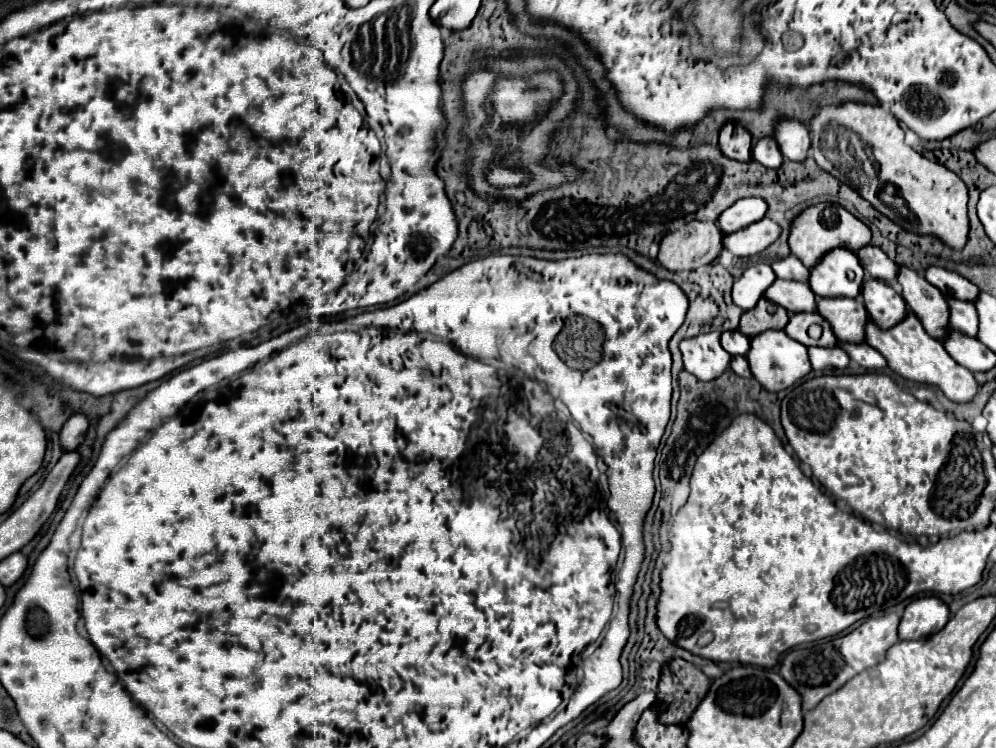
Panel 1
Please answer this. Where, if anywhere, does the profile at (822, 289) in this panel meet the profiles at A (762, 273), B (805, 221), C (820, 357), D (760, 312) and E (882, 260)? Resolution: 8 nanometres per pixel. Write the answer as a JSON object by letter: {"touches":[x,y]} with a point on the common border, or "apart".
{"A":"apart","B":{"touches":[830,251]},"C":"apart","D":"apart","E":{"touches":[859,261]}}

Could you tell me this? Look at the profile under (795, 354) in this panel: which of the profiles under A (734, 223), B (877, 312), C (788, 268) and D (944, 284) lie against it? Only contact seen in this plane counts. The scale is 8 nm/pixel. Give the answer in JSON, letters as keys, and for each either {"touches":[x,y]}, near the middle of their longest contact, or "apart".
{"A":"apart","B":"apart","C":"apart","D":"apart"}

